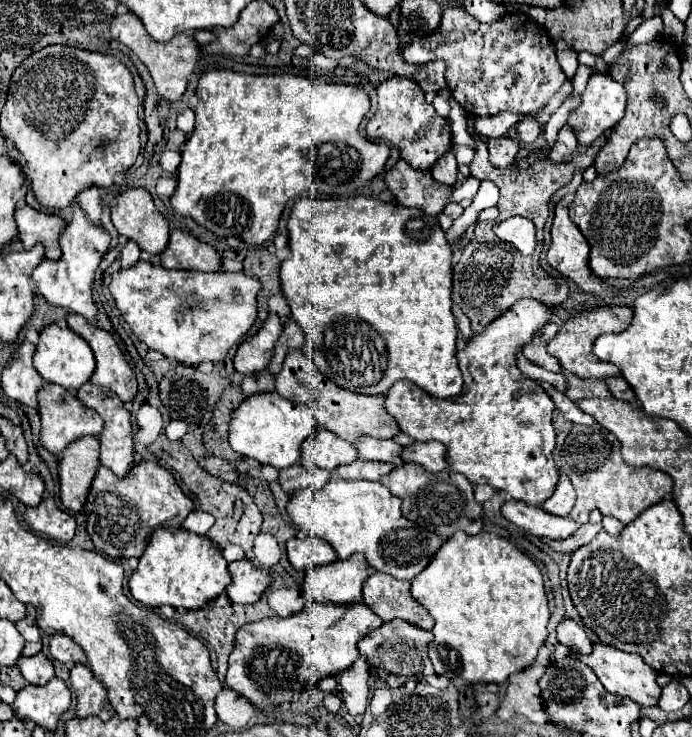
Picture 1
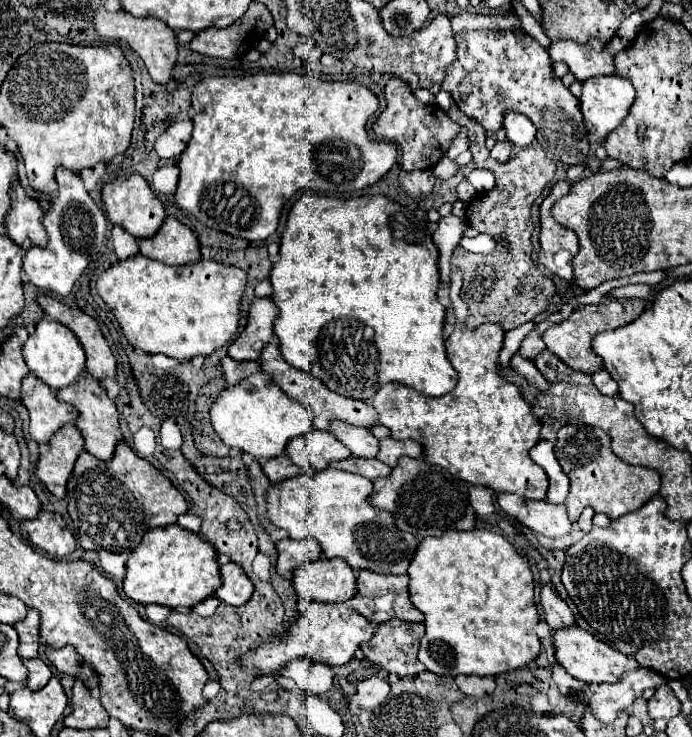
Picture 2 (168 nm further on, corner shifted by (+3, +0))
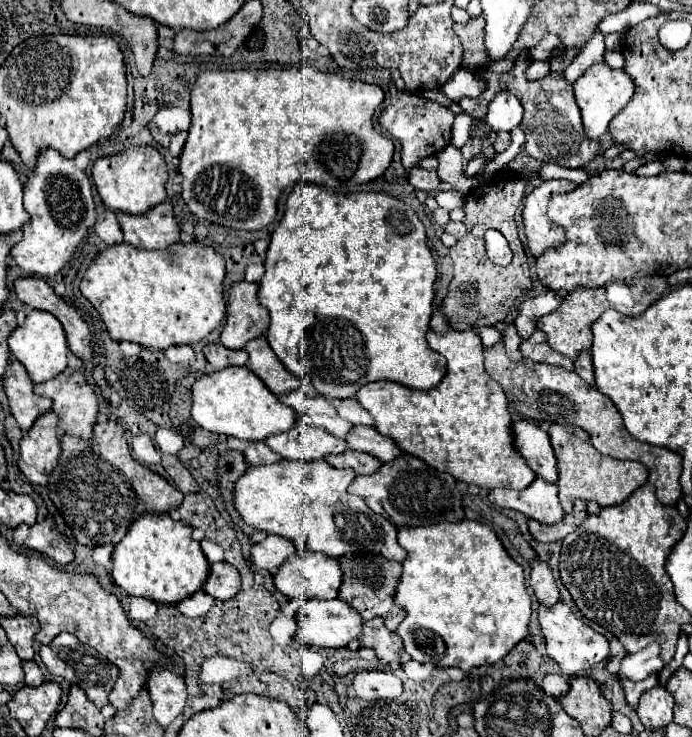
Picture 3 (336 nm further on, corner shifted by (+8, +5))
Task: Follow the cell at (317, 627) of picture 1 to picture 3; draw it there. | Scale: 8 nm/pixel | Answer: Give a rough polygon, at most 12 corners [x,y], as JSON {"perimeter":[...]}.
{"perimeter":[[306,599],[296,639],[346,647],[364,619],[342,599]]}

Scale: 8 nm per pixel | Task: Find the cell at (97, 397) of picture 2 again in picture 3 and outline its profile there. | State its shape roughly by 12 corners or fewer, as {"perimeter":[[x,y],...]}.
{"perimeter":[[80,369],[34,385],[64,433],[92,437],[98,399]]}

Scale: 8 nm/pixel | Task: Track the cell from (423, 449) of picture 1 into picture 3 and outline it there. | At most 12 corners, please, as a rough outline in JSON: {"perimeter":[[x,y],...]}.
{"perimeter":[[354,425],[346,435],[350,449],[366,451],[382,463],[400,449],[374,427]]}

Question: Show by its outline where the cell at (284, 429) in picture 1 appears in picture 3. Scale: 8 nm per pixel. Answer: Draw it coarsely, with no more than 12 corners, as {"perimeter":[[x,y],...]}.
{"perimeter":[[248,367],[194,381],[190,415],[244,441],[288,431],[298,413]]}

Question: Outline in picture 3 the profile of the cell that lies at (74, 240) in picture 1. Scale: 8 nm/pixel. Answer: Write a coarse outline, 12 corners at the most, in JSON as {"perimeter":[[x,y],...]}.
{"perimeter":[[40,149],[10,255],[54,277],[96,223],[88,175]]}

